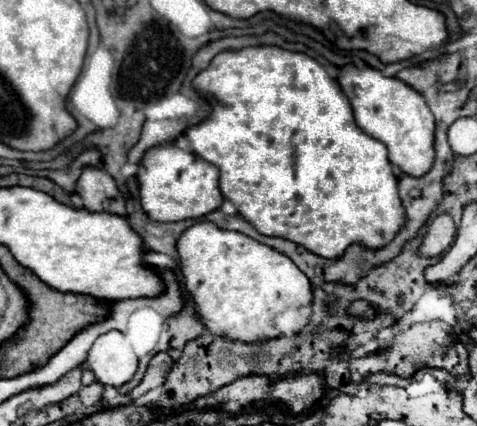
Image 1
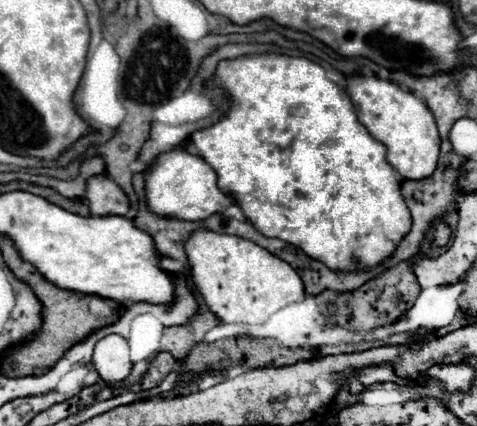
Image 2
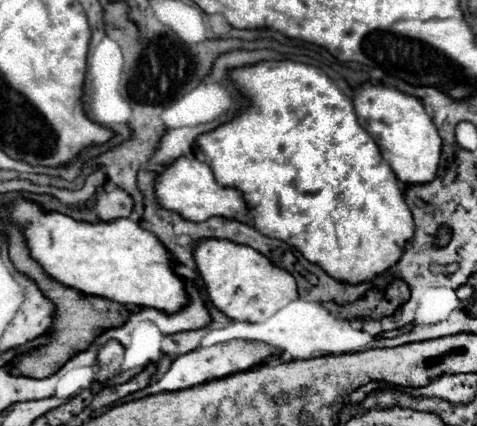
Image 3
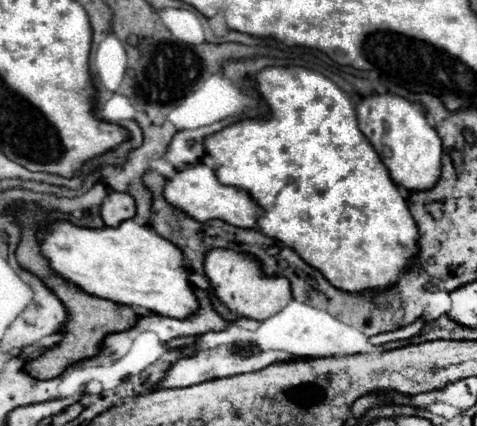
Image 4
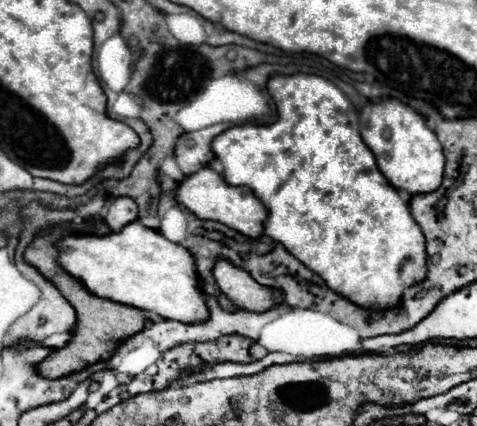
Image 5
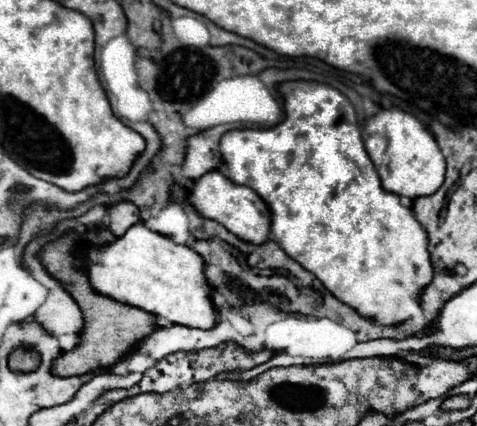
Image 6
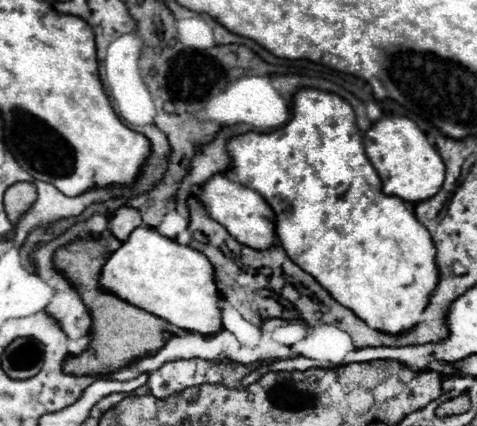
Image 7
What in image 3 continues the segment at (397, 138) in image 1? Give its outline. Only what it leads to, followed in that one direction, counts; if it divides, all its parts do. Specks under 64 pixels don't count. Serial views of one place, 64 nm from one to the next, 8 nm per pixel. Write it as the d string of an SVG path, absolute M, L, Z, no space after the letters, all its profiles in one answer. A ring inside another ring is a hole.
M372 82L360 84L352 94L360 126L376 140L382 150L382 158L392 166L398 180L404 184L424 184L424 180L432 180L432 176L436 176L442 140L422 102L396 88Z

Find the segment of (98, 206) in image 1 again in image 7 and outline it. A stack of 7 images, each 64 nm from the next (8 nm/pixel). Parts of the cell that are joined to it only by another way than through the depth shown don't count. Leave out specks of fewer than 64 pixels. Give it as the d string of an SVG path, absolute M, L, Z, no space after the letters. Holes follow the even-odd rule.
M130 206L118 208L110 218L110 230L120 242L124 242L136 226L142 226L142 218L140 218L140 212Z

